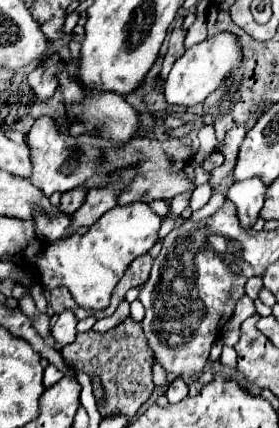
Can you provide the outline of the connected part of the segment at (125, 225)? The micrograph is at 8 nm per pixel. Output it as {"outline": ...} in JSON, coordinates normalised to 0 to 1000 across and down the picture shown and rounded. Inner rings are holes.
{"outline":[[[520,474],[419,479],[384,493],[341,526],[319,530],[305,549],[269,544],[262,554],[204,568],[176,568],[161,586],[140,586],[133,633],[147,643],[147,666],[183,680],[204,666],[233,666],[290,722],[369,727],[398,699],[398,680],[441,647],[462,614],[541,586],[563,563],[577,530],[577,507],[541,493]]]}

